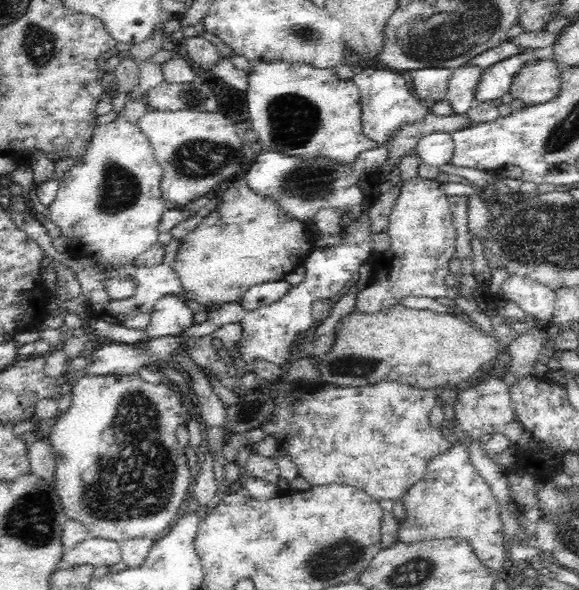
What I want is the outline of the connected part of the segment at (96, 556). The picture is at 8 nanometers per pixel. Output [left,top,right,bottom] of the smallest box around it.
[63,538,122,568]

